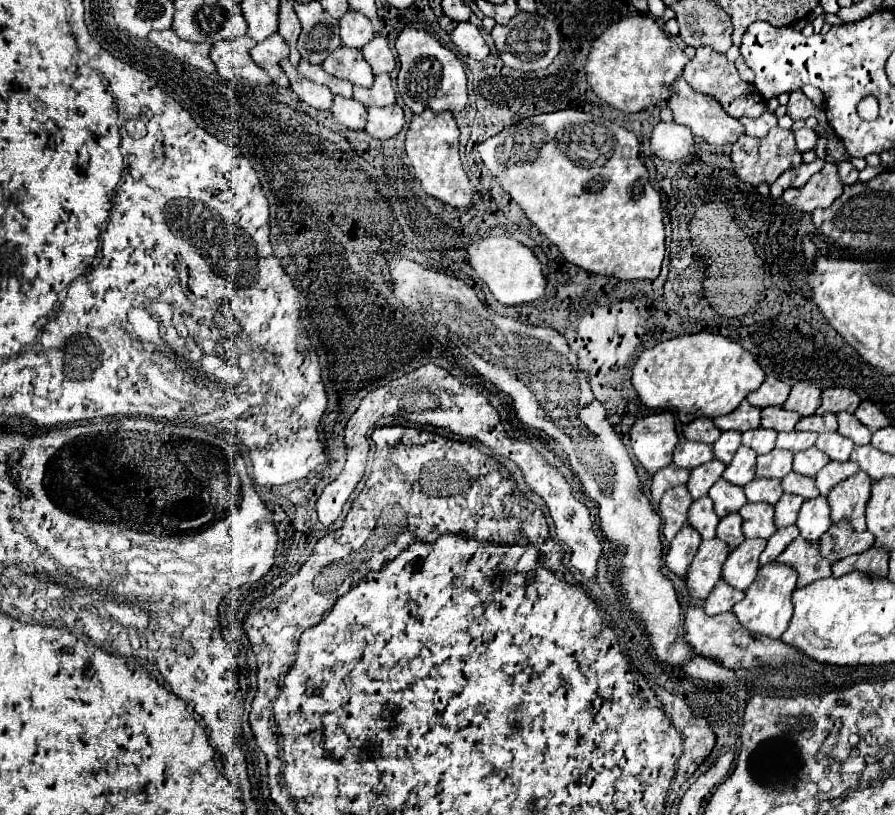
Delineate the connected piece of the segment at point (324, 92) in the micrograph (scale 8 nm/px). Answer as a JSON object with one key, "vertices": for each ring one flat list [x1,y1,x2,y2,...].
{"vertices":[[282,59,282,61,280,61,280,67,284,69,286,77,290,79,292,91,294,91,306,105,310,105,310,107,314,107,314,109,324,109,324,111,330,109,330,103,332,103,332,97,334,97,334,95,330,93,330,89,328,89,326,85,318,85,318,83,308,81,306,77,302,77,302,75,290,65,288,59]]}

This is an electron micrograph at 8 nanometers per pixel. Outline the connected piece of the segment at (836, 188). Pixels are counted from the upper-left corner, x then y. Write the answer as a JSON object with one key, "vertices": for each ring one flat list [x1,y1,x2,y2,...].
{"vertices":[[826,163,804,187,786,189,782,201,790,207,796,207,804,213,812,213,818,207,830,207,836,197,842,193,842,181,836,173,834,163]]}

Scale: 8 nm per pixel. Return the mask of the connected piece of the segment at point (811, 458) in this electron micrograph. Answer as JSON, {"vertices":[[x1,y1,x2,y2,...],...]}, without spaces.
{"vertices":[[816,447,800,451,794,455,794,471,806,477,816,477,816,473,828,463,830,459]]}

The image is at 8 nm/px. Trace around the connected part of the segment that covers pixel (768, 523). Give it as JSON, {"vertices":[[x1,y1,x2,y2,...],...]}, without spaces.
{"vertices":[[746,503,738,513,744,519,742,531,744,531,744,537,748,539,754,539,754,537,768,539,776,531,774,507,768,503]]}

